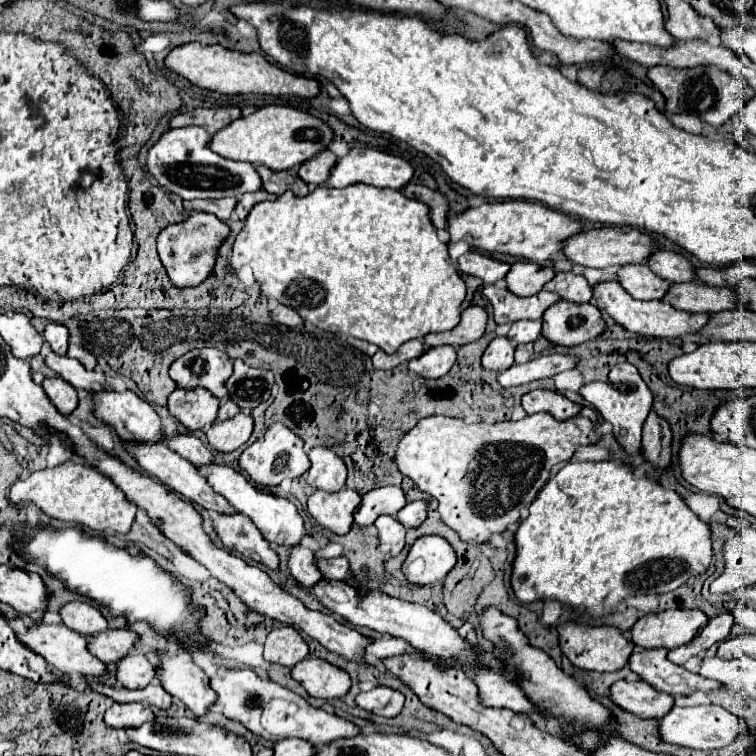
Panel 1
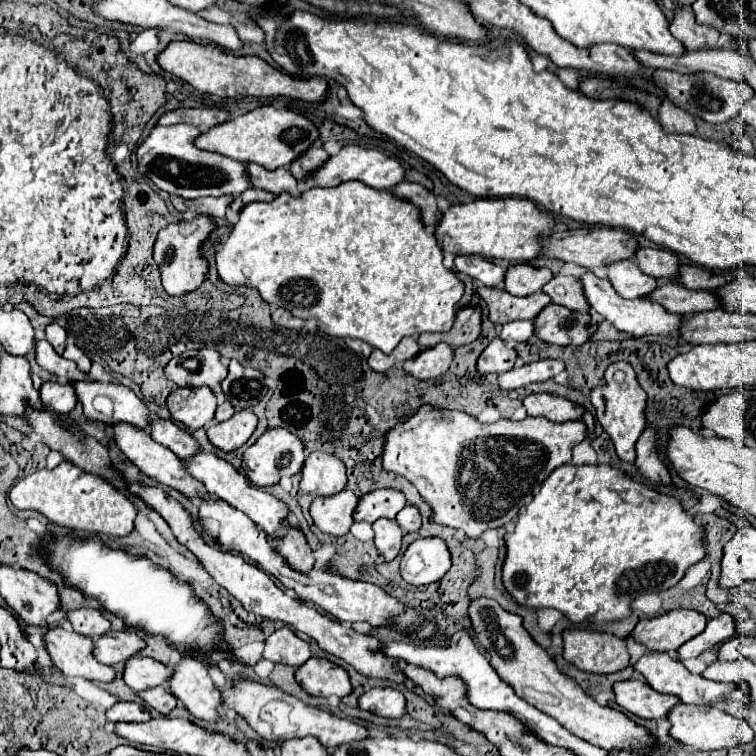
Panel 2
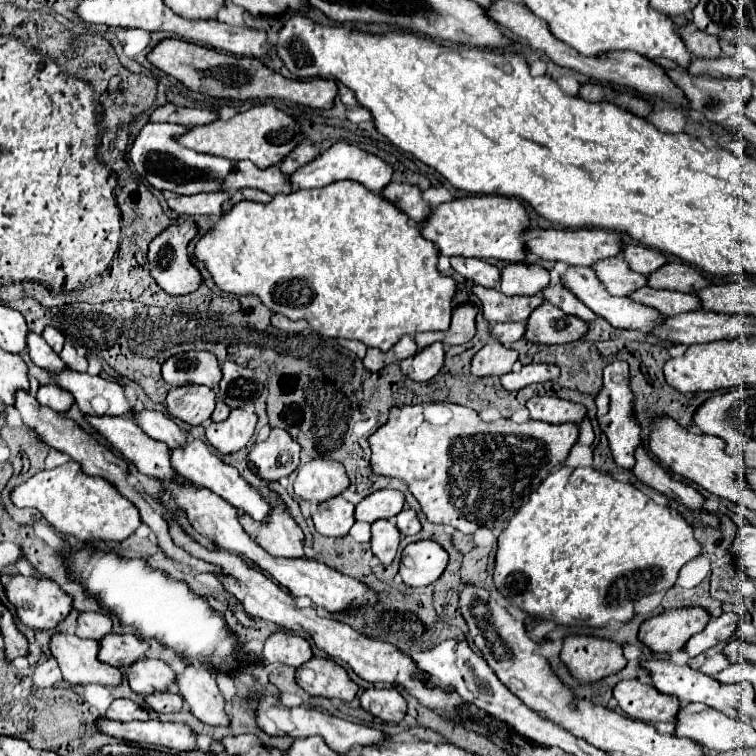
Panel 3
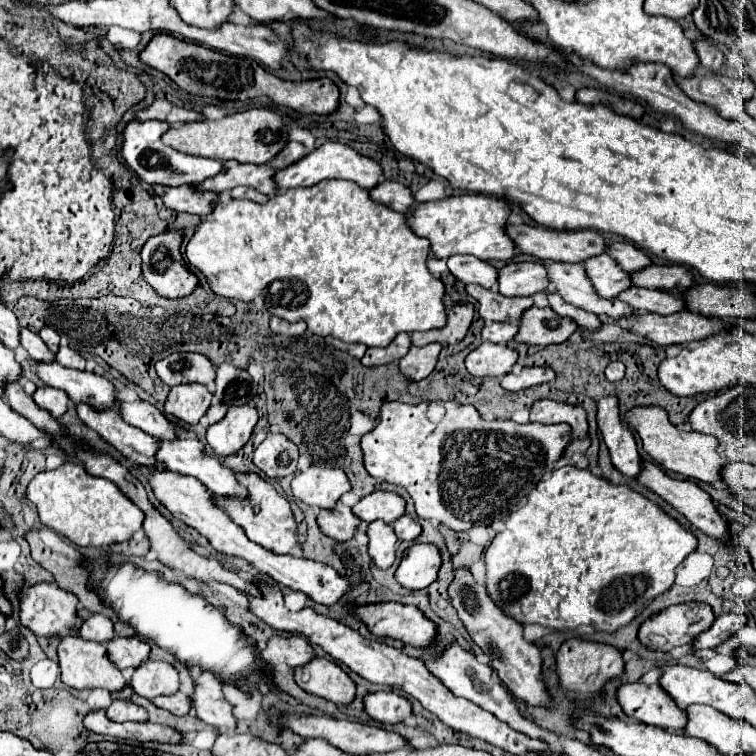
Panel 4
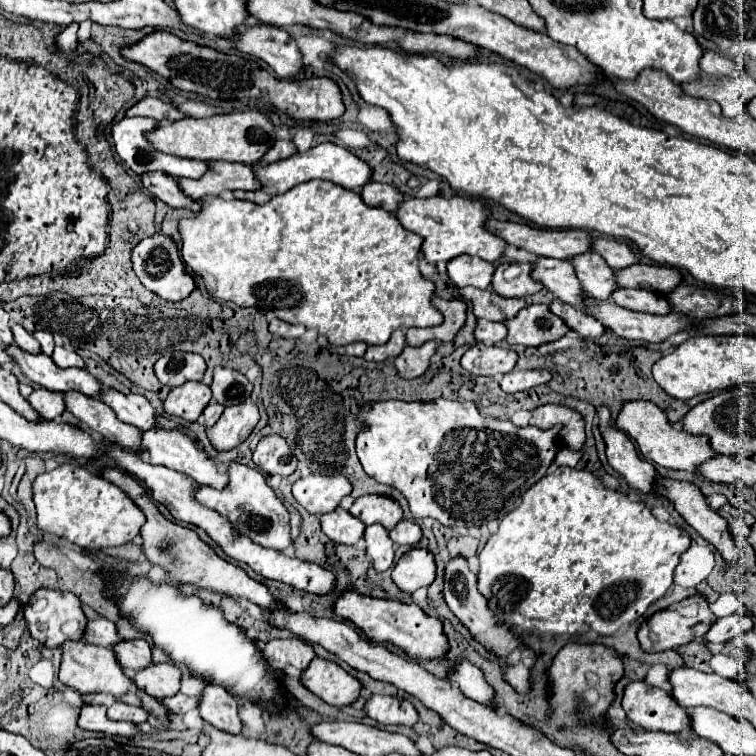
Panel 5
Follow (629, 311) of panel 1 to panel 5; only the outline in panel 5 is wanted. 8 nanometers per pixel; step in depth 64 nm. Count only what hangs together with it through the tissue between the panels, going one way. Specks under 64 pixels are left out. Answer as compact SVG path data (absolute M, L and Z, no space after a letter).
M540 258L534 264L534 278L544 282L544 286L562 302L584 308L584 300L588 294L582 290L574 274L574 266L568 260L554 260L554 258Z

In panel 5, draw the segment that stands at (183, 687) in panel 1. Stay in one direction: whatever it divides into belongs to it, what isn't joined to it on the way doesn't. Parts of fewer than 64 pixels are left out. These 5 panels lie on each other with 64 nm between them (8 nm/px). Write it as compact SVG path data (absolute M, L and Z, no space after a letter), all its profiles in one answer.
M206 682L204 694L198 702L198 712L202 720L212 724L214 728L230 734L240 734L242 722L238 718L238 704L234 696L230 696L222 686Z

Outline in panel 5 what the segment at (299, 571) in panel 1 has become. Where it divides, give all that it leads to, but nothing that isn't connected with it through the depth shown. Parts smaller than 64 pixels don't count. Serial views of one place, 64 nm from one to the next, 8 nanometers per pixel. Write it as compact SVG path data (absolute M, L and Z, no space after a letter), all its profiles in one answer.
M232 464L228 468L230 484L224 490L214 490L210 486L200 486L196 492L196 500L212 510L218 510L226 516L234 528L242 530L252 542L272 548L272 550L286 550L292 544L290 538L290 512L282 500L278 500L276 492L266 484L262 474L254 468L244 464Z

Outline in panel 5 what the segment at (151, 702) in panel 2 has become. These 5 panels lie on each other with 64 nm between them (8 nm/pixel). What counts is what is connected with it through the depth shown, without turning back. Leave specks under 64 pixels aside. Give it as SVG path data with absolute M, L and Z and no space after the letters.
M176 694L176 696L170 696L170 698L164 698L160 700L170 712L174 714L184 714L188 710L194 710L198 706L198 698L192 698L192 696L184 696L184 694Z

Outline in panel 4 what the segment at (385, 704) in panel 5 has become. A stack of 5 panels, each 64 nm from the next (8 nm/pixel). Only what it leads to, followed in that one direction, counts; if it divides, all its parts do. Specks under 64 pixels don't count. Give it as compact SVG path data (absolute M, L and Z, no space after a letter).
M380 690L364 696L364 710L378 722L396 724L412 714L412 706L406 698L390 690Z

